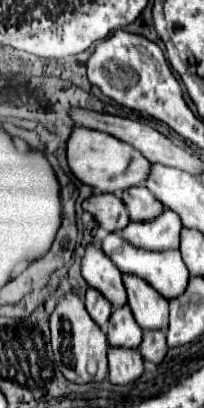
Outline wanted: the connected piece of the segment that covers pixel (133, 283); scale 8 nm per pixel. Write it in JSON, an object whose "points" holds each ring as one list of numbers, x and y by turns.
{"points":[[136,275,122,277,128,291,128,307,134,313,136,323,150,331,150,329,166,329,168,327,168,301,158,295,144,279]]}

